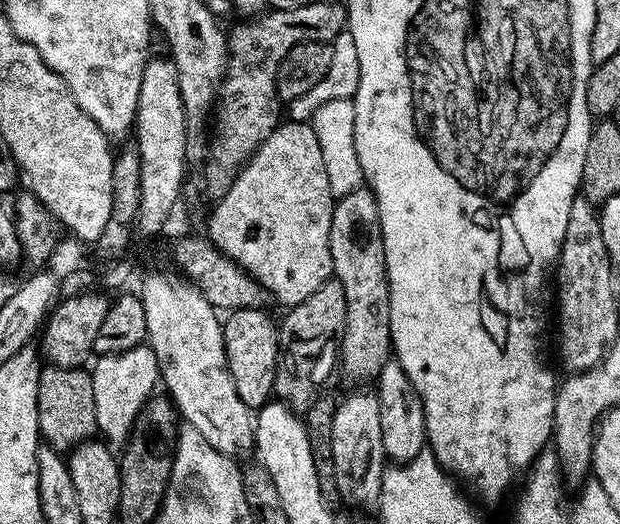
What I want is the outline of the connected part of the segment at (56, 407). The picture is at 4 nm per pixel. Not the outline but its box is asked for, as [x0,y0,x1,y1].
[38,364,96,451]

